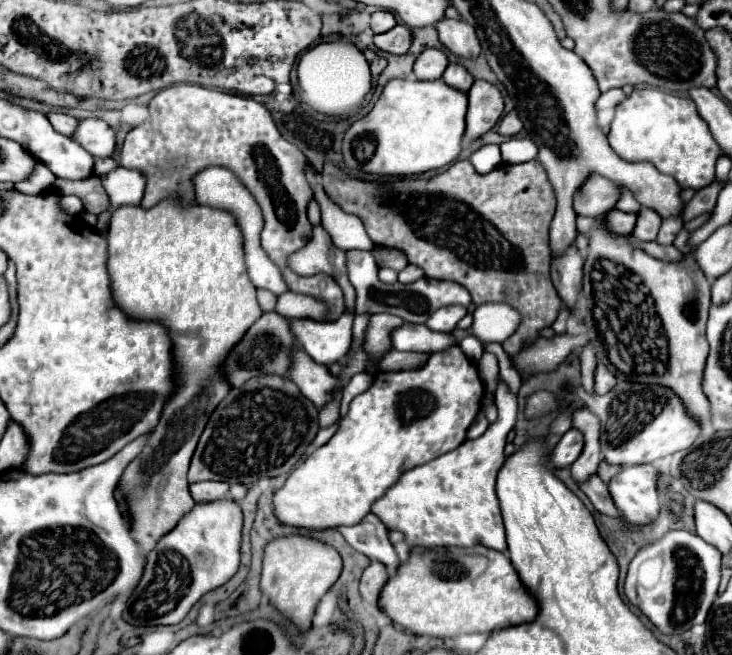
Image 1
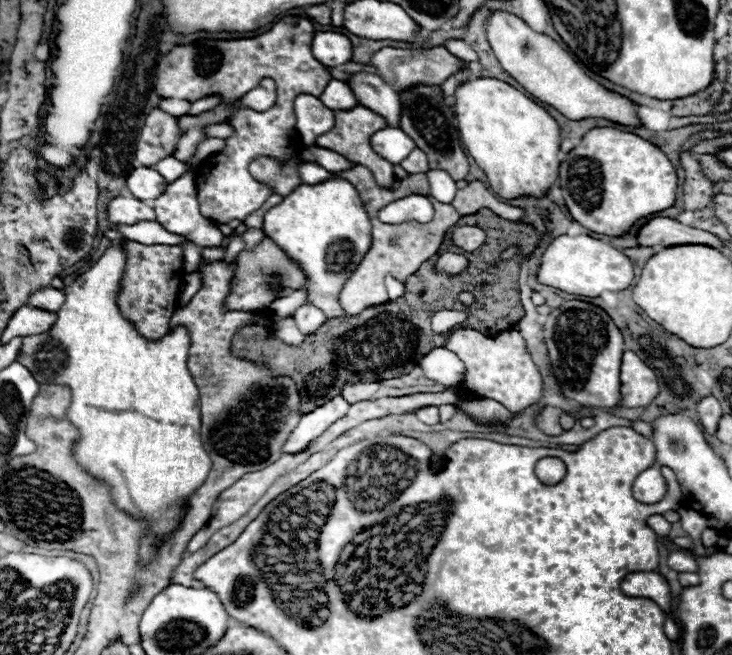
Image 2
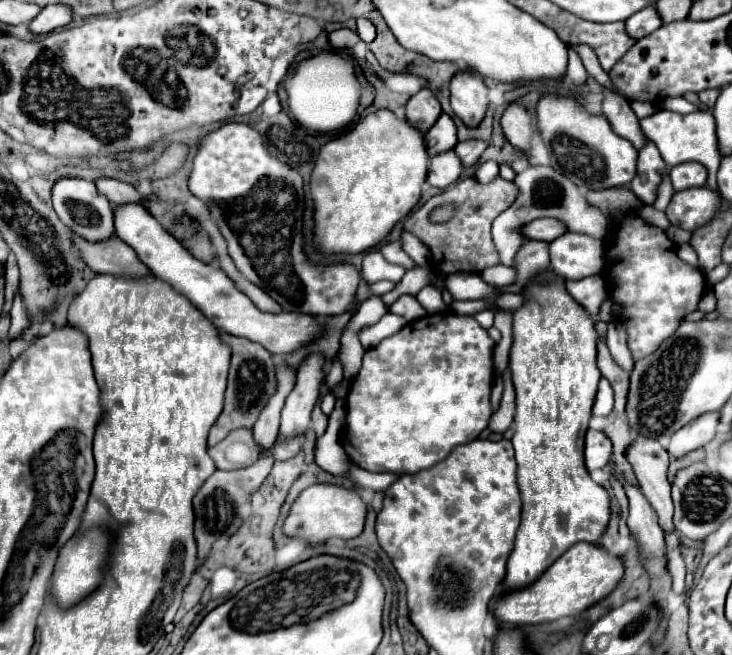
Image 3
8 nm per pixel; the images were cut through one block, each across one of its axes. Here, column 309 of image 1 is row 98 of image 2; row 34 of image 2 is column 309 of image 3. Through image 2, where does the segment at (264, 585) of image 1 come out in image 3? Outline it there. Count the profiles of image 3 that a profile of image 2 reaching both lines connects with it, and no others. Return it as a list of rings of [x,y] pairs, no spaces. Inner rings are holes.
[[[314,484],[296,498],[288,518],[284,520],[282,532],[290,538],[306,540],[308,546],[314,548],[328,542],[330,538],[350,540],[360,536],[364,528],[364,518],[366,518],[366,502],[360,498],[356,488],[348,490],[332,484]]]

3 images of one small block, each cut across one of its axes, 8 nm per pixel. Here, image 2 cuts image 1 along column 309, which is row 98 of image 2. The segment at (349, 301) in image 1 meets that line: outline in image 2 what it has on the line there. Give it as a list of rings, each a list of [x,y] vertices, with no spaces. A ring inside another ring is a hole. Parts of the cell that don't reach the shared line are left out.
[[[262,78],[260,84],[242,96],[242,104],[254,110],[268,110],[276,100],[276,84],[270,78]]]

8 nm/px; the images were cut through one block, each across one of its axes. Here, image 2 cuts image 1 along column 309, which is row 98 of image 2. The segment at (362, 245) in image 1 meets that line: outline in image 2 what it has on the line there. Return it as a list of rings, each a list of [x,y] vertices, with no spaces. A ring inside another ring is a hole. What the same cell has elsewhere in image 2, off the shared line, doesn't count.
[[[164,98],[164,100],[160,100],[160,104],[158,104],[158,110],[162,110],[162,112],[168,112],[170,116],[184,116],[186,112],[188,112],[188,108],[190,108],[190,102],[186,102],[186,100],[178,100],[178,98]]]

